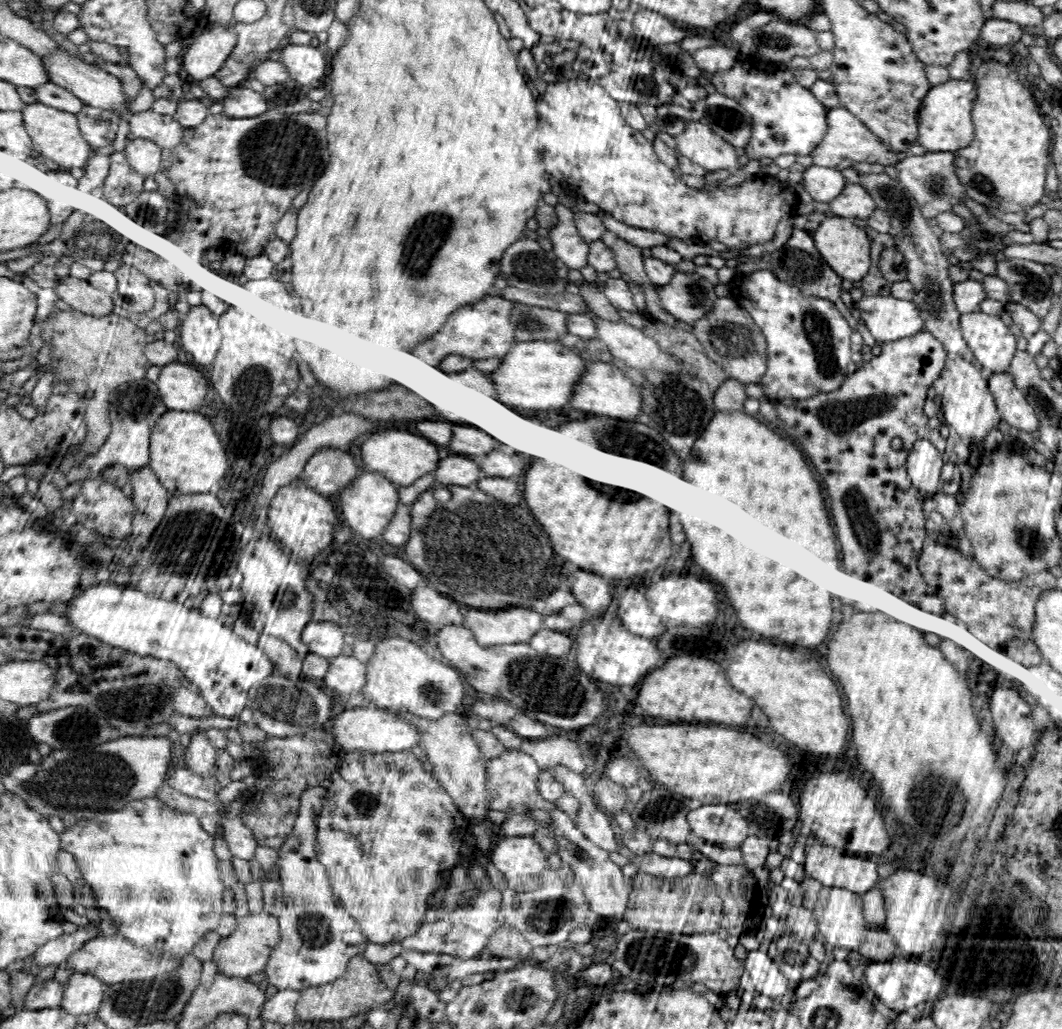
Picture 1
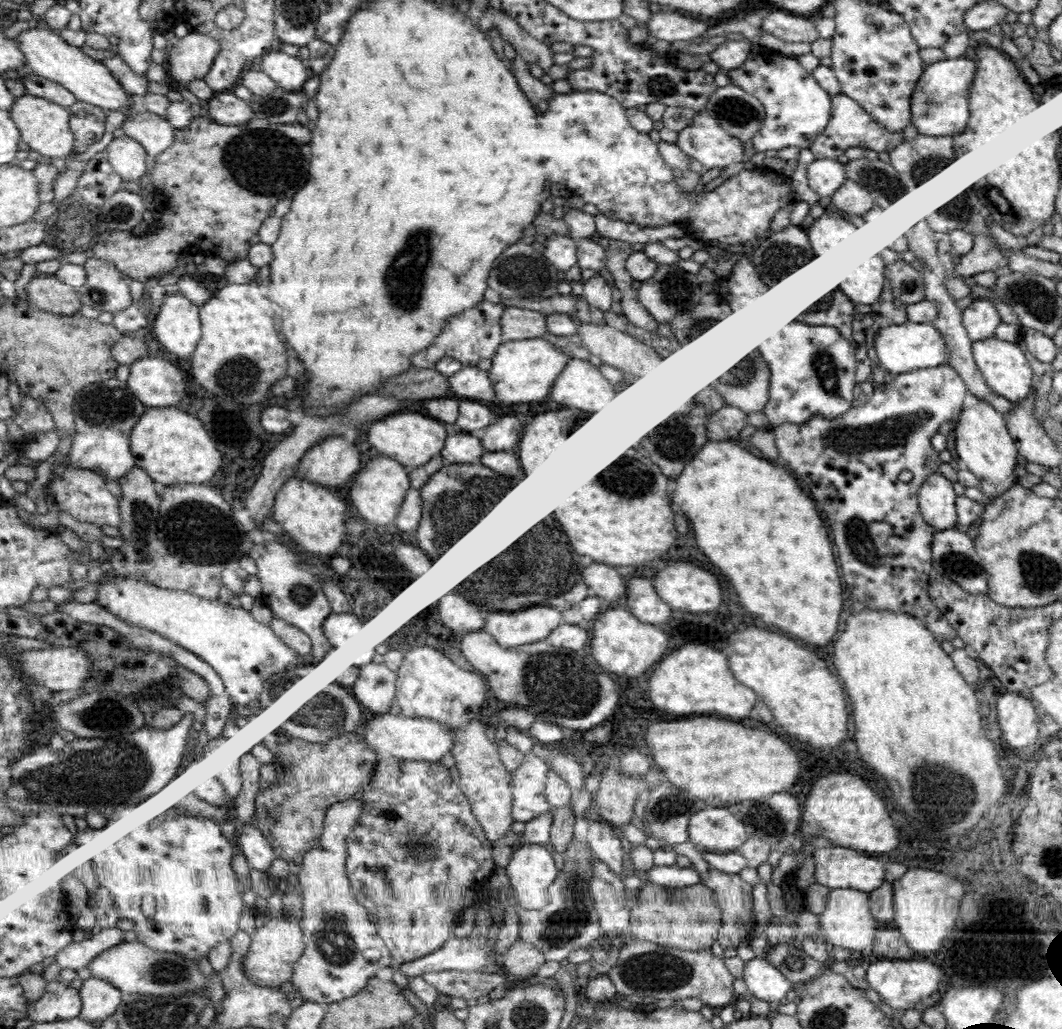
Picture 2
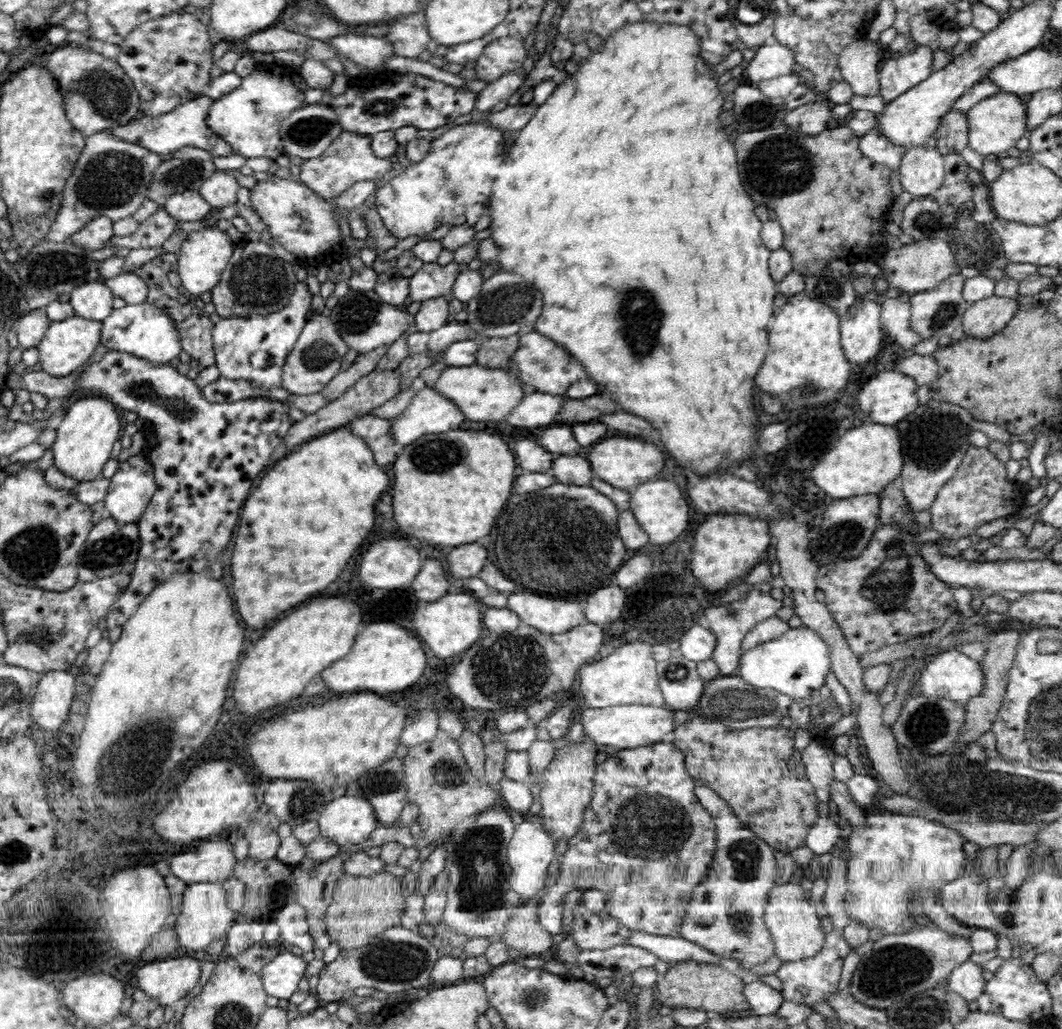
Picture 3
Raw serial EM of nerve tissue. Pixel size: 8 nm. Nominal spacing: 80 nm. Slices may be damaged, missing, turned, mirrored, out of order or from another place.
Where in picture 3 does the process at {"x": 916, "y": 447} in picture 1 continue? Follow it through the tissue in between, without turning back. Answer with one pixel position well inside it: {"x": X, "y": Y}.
{"x": 132, "y": 487}

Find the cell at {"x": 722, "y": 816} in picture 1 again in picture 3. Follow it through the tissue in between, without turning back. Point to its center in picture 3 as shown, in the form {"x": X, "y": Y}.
{"x": 350, "y": 822}

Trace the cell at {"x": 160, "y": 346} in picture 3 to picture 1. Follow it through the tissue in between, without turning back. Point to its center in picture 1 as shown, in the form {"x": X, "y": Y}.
{"x": 888, "y": 319}

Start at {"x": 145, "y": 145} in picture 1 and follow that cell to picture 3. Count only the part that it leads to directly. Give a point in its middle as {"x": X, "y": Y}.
{"x": 921, "y": 172}

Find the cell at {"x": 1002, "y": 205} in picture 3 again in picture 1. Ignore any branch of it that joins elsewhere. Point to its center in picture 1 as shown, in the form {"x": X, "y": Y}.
{"x": 4, "y": 222}

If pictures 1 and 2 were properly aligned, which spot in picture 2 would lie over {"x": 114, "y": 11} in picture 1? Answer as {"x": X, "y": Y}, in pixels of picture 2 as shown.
{"x": 102, "y": 4}

